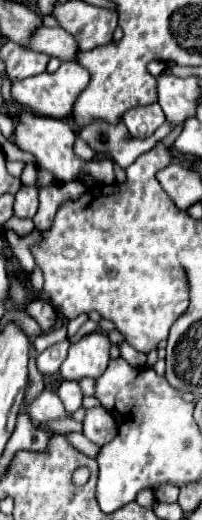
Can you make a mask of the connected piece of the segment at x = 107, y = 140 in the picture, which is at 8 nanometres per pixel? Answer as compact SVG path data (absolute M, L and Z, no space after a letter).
M122 119L117 125L98 122L84 126L78 130L78 136L98 154L108 154L110 158L114 158L122 168L128 168L140 154L154 148L156 142L160 140L160 136L146 140L130 138Z

